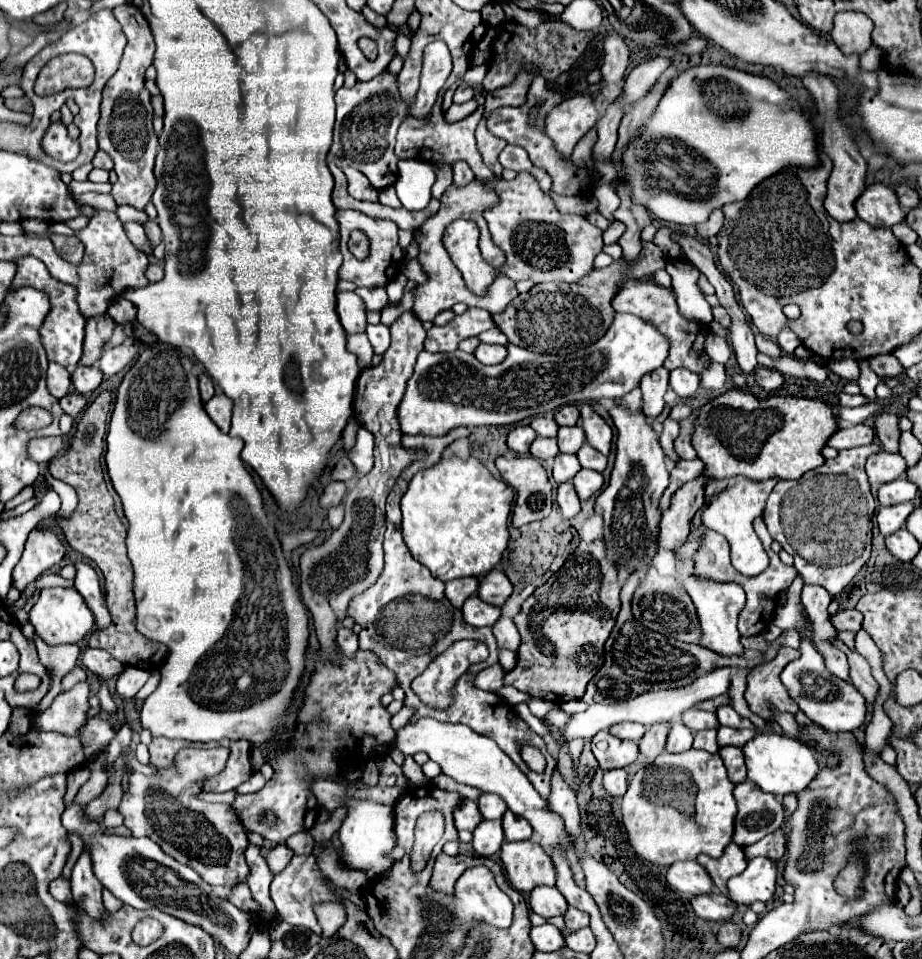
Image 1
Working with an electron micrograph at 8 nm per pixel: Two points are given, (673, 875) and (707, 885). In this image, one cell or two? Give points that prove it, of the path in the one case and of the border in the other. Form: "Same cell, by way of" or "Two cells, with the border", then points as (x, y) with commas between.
Same cell, by way of (690, 884)

